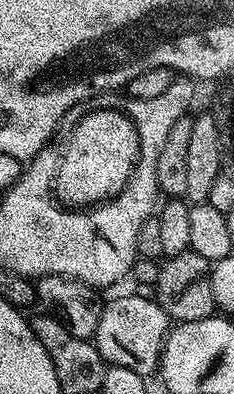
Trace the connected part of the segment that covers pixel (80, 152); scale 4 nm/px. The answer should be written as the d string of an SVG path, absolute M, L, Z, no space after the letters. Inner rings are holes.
M102 106L72 125L65 156L58 163L55 195L65 206L96 206L121 192L137 164L139 136L124 111Z

